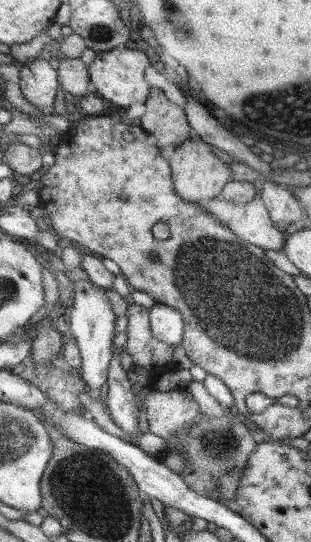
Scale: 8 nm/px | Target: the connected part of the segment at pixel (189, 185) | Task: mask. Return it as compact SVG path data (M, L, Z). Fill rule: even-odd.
M187 139L179 145L175 145L174 155L169 162L172 163L176 193L189 203L198 203L219 197L221 189L228 185L233 175L231 167L227 167L223 161L219 161L201 139L198 141Z

